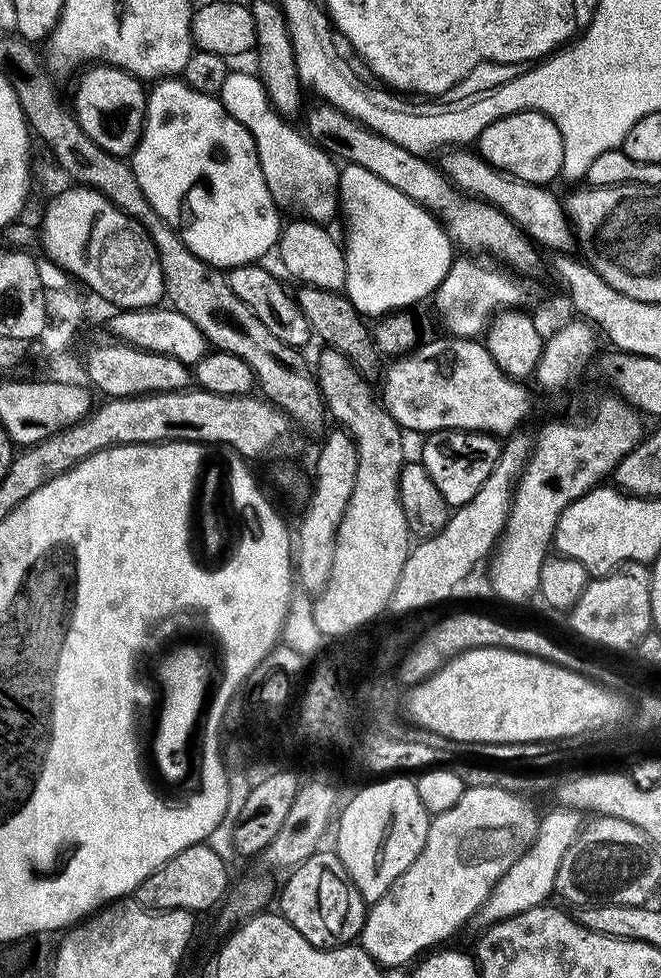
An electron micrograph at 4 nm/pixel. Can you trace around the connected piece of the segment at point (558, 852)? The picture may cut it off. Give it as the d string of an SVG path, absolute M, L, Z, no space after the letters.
M556 806L553 812L540 816L540 829L536 832L536 841L528 847L526 854L510 866L506 874L494 886L494 890L486 898L478 913L481 925L497 924L511 916L522 914L531 908L539 908L545 903L548 895L556 892L556 875L558 866L562 866L562 858L566 858L566 850L578 838L582 827L581 813L567 806Z

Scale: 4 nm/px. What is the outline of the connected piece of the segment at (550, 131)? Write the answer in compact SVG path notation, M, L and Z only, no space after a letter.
M510 112L508 115L490 122L482 130L478 141L480 156L506 174L522 178L522 182L551 185L555 176L559 177L564 170L564 143L558 126L549 116L540 112Z

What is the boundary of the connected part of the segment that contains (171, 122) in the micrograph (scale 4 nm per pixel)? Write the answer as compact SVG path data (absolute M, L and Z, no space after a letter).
M161 78L147 89L148 101L146 102L146 115L144 116L144 132L140 135L140 141L137 142L135 150L130 157L132 173L142 186L142 194L150 202L150 206L157 212L171 228L175 228L176 235L186 247L192 251L198 258L202 258L213 268L227 270L237 268L243 264L255 264L263 261L263 256L268 251L277 247L280 238L280 229L282 227L281 213L278 211L275 202L273 202L270 190L267 189L266 182L263 181L262 169L258 162L258 154L255 152L255 140L248 133L246 126L237 122L234 118L228 116L227 111L220 104L216 96L207 96L198 90L194 90L185 84L180 78Z

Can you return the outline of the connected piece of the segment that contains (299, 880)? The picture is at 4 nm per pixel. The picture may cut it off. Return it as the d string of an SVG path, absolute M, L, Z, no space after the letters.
M318 850L310 858L306 858L297 864L295 868L287 873L288 881L284 884L284 889L279 889L278 900L280 896L280 908L278 907L279 915L288 919L290 926L294 926L294 930L298 930L298 934L302 934L302 938L306 938L306 942L310 942L316 948L340 948L343 944L351 944L359 937L360 931L364 928L364 918L366 915L366 901L362 898L362 894L354 886L352 879L346 874L346 870L342 866L342 862L336 857L335 851Z

